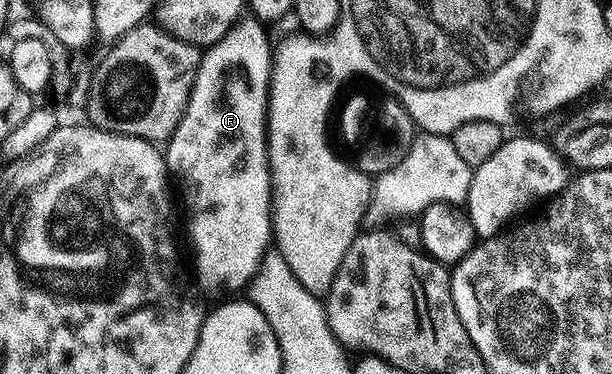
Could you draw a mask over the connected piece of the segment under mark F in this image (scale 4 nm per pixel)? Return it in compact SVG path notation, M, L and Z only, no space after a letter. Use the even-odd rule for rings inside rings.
M252 16L242 17L236 22L215 45L208 47L201 55L199 72L195 76L193 91L185 109L183 120L175 128L167 145L164 147L165 169L170 175L177 177L181 185L181 202L185 205L185 214L189 218L197 218L197 262L201 265L201 278L209 286L217 290L241 290L248 287L249 282L257 274L267 251L271 246L273 236L273 178L269 174L269 79L271 77L271 46L265 35L266 27Z

